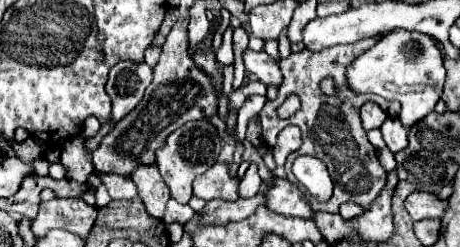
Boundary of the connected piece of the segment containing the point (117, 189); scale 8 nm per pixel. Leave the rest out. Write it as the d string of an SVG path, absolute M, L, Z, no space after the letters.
M101 175L111 199L133 199L137 197L137 187L131 179L119 179L119 175Z

